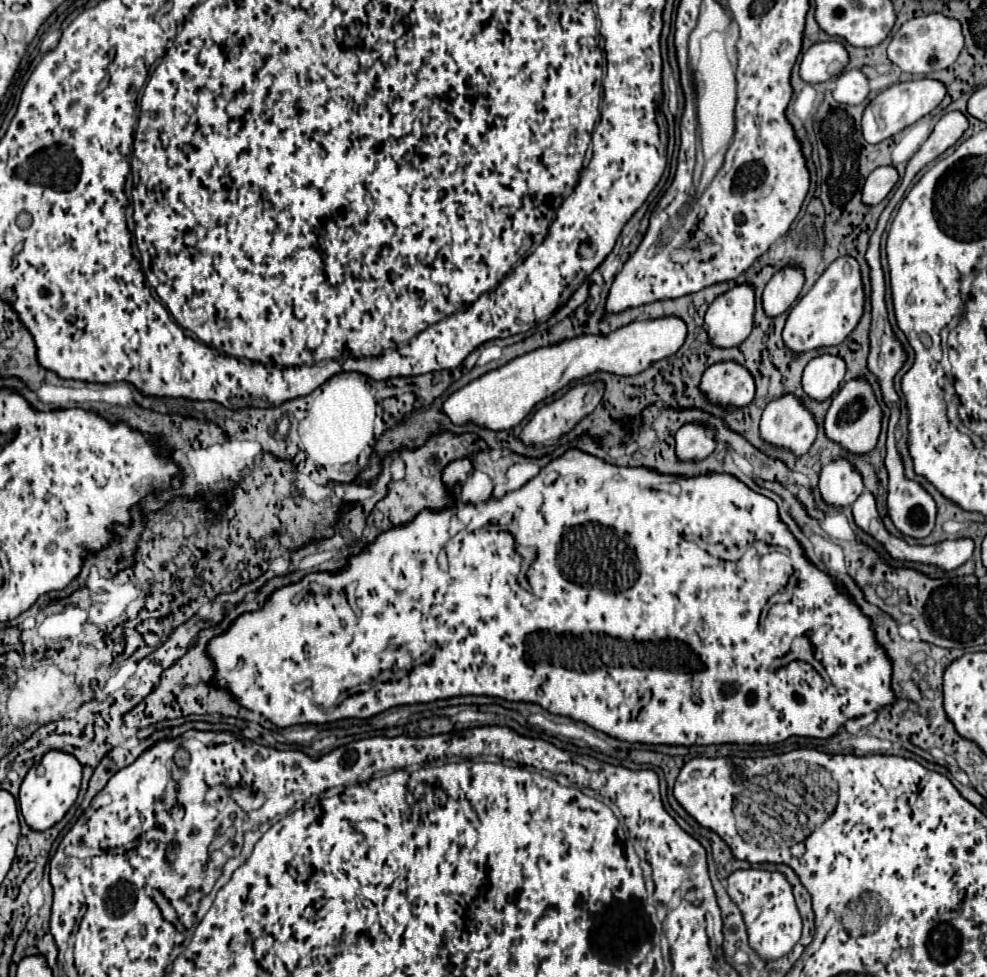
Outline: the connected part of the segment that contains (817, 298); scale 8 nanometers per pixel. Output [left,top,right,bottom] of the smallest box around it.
[783,254,865,354]

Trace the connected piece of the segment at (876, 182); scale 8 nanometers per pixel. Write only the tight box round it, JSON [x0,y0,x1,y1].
[863,166,899,206]

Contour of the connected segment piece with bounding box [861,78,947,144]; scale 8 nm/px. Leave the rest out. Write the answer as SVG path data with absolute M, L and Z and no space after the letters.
M917 78L917 80L893 84L891 88L881 92L875 100L871 100L869 106L865 108L863 122L861 122L865 140L869 144L877 144L877 142L883 142L885 138L891 138L899 130L903 130L903 128L911 126L913 122L917 122L919 118L931 114L941 104L945 94L947 94L945 84L941 80L933 80L933 78Z

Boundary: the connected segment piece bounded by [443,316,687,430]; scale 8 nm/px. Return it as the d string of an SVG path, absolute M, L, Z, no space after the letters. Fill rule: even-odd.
M663 316L655 320L639 318L607 336L581 334L575 338L567 338L563 342L527 352L511 360L509 364L469 382L445 400L443 410L453 420L453 424L477 422L491 430L509 430L517 426L535 404L553 396L571 380L579 380L597 370L633 376L637 372L643 372L649 364L677 352L685 338L687 324L679 316Z

